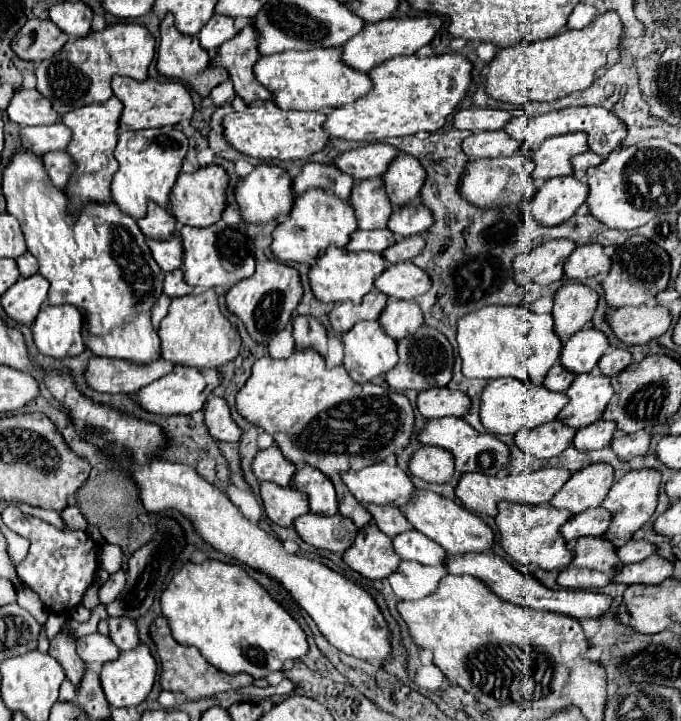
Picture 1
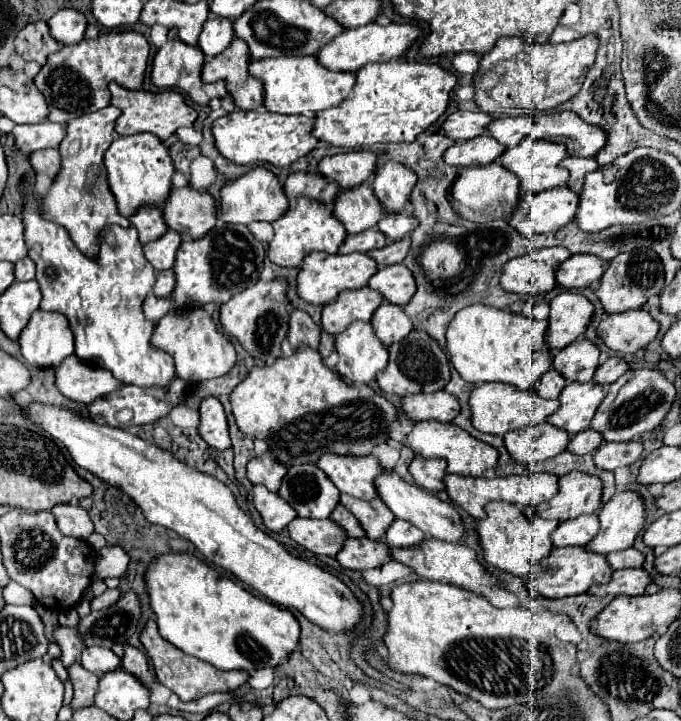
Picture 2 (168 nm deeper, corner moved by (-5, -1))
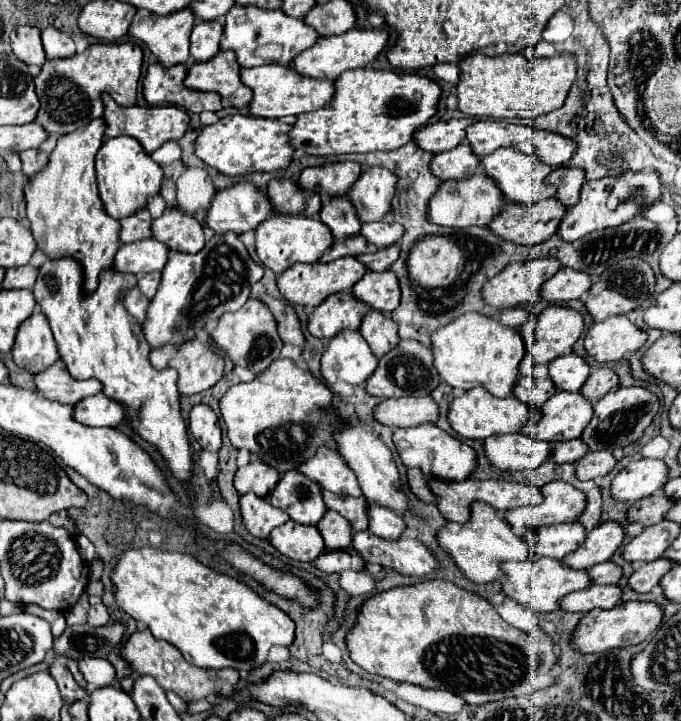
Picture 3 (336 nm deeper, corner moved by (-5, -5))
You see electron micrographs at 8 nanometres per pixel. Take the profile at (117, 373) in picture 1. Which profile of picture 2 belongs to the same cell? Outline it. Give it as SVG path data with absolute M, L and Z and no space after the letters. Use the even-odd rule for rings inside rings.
M69 356L57 368L57 388L61 390L61 394L79 404L91 404L93 400L123 386L125 384L115 380L113 374L105 368L93 368L77 356Z

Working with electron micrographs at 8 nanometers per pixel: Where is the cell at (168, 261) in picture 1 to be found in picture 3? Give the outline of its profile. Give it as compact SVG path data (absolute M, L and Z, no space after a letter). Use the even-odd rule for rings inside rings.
M141 240L141 242L131 242L131 244L121 244L115 256L113 270L115 272L125 272L125 274L135 274L135 276L145 276L155 270L163 270L165 260L169 258L169 250L153 240Z

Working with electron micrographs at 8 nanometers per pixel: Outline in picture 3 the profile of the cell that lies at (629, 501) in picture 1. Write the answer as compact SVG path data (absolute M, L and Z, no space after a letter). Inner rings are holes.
M603 522L599 524L599 528L591 530L585 536L585 542L561 562L565 562L565 566L573 570L587 570L595 564L607 562L611 554L621 546L623 538L623 528L617 522Z

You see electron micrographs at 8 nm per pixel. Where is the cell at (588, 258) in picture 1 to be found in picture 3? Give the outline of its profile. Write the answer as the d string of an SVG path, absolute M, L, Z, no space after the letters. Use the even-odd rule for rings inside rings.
M561 268L553 278L549 278L541 286L541 298L549 304L553 302L569 302L575 298L583 298L589 290L591 278L585 272L577 272L573 268Z

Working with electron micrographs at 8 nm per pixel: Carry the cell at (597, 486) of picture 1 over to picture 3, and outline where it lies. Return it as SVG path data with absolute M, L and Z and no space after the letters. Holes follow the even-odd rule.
M549 482L541 488L541 496L543 496L543 502L539 506L521 506L521 508L513 508L513 510L507 510L503 514L505 522L515 528L515 530L523 530L523 528L541 528L541 526L547 526L547 524L555 524L555 522L575 522L577 516L585 510L585 494L579 492L577 488L573 488L571 484L565 484L565 482Z

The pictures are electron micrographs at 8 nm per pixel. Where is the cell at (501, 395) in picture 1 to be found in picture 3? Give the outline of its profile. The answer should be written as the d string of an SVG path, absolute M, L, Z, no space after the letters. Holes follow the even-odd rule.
M475 388L475 390L467 390L463 396L455 398L449 404L449 424L451 428L463 436L463 438L473 438L473 440L485 440L487 436L493 434L511 434L511 432L519 432L521 426L531 418L531 422L535 424L539 420L539 412L531 410L529 406L521 404L517 398L507 396L507 398L495 398L489 396L489 392L485 392L483 388Z

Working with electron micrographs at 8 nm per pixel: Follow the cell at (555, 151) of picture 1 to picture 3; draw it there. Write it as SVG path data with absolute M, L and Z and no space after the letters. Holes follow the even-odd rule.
M499 148L497 152L491 152L481 158L481 166L485 176L495 180L501 194L517 204L533 204L547 198L553 198L553 188L545 184L545 178L549 176L551 168L547 164L539 164L539 160L533 154L521 154L513 148Z

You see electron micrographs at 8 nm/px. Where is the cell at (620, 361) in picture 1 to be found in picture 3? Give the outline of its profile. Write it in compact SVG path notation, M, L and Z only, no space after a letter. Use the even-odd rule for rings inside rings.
M599 368L587 378L587 382L581 388L581 394L591 404L595 404L601 396L605 396L607 392L611 392L615 388L617 388L617 374L611 368Z

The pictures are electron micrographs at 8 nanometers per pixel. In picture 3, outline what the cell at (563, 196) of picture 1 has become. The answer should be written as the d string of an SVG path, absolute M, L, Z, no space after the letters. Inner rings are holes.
M555 198L537 204L505 202L501 212L489 222L489 230L507 242L529 248L549 240L557 232L563 214L565 206Z

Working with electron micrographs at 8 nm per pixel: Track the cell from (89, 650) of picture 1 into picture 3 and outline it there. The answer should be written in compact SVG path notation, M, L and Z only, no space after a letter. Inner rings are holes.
M83 658L77 666L87 684L91 684L93 688L109 686L115 678L115 668L105 658Z

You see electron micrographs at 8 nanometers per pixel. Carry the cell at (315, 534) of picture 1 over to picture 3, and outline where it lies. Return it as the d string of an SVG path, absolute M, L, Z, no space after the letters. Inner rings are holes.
M293 520L277 526L269 534L269 542L279 554L297 562L313 562L325 550L315 526L303 526Z

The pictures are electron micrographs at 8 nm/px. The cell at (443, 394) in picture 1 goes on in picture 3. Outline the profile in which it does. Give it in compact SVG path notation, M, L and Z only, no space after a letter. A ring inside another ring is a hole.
M405 396L405 398L385 398L373 408L373 418L391 428L419 426L425 422L437 422L437 404L431 396Z

